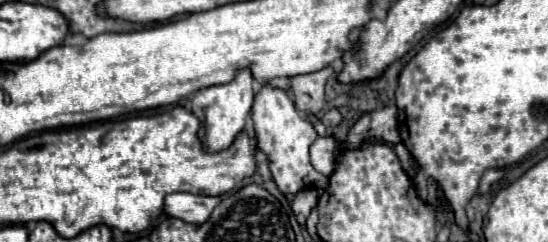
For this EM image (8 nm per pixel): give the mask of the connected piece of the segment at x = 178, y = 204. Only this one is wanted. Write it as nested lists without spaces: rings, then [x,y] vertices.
[[[170,193],[164,201],[164,209],[170,217],[182,219],[192,225],[202,225],[212,217],[212,209],[220,203],[220,197],[204,197],[192,193]]]

